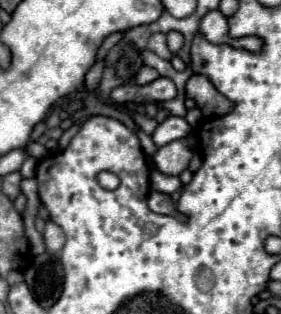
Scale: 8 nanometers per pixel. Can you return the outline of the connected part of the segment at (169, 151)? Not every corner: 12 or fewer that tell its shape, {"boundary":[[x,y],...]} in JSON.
{"boundary":[[190,139],[160,147],[154,163],[162,175],[188,167]]}

